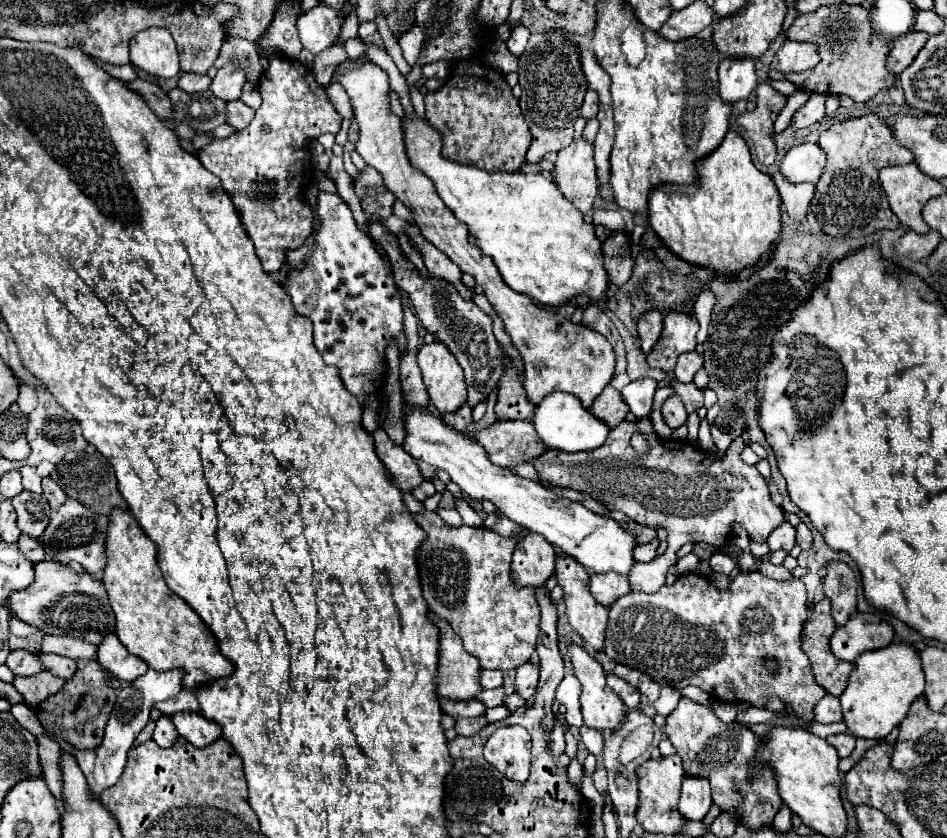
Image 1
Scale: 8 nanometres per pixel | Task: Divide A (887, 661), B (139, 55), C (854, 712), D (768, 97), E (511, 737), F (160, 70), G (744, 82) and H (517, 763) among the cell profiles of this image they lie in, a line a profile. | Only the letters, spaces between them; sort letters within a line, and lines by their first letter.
A C
B F
D
E H
G

